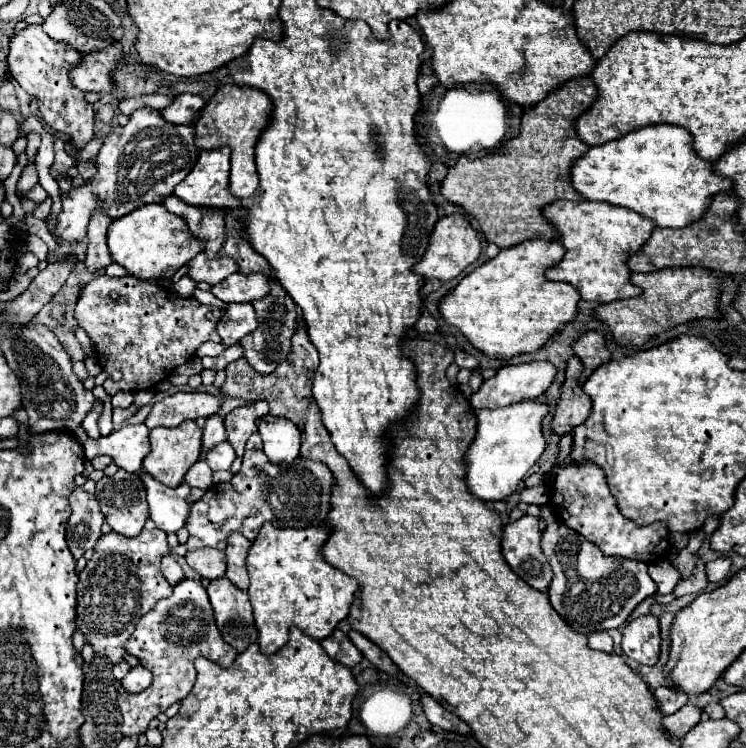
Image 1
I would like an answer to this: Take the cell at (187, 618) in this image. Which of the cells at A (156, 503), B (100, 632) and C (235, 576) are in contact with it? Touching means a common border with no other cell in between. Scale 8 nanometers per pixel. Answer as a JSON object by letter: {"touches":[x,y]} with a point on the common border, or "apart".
{"A":"apart","B":{"touches":[143,615]},"C":"apart"}

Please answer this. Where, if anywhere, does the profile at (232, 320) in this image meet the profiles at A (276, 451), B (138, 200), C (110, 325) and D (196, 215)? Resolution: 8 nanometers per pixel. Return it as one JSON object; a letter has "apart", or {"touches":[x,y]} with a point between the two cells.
{"A":"apart","B":"apart","C":{"touches":[216,331]},"D":"apart"}

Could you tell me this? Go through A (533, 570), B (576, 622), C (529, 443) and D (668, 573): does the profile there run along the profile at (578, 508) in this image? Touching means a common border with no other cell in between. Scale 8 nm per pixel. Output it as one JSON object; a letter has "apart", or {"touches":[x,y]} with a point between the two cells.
{"A":"apart","B":{"touches":[597,545]},"C":"apart","D":{"touches":[658,560]}}

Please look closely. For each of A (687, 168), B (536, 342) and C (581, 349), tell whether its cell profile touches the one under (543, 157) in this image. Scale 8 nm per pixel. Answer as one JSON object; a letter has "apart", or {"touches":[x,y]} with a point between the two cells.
{"A":{"touches":[569,175]},"B":{"touches":[526,240]},"C":"apart"}

